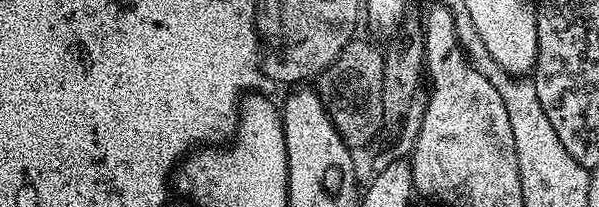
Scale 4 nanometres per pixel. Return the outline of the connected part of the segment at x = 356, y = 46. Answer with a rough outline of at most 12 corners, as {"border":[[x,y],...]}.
{"border":[[352,39],[314,87],[340,137],[385,127],[384,54]]}

